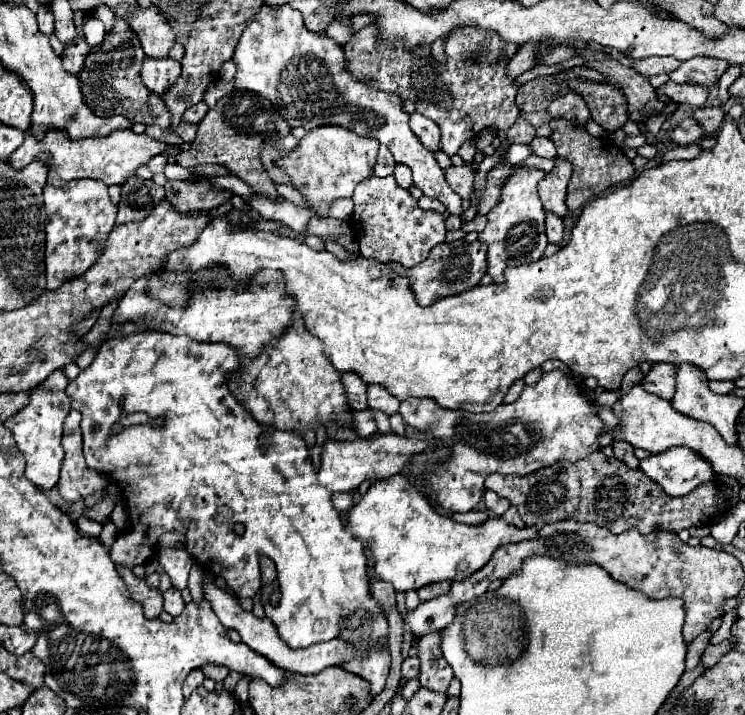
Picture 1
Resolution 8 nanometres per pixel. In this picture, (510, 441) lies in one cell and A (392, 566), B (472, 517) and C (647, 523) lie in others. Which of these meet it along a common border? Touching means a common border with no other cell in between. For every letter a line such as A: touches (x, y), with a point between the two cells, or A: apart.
A: touches (428, 497)
B: touches (463, 512)
C: touches (538, 469)

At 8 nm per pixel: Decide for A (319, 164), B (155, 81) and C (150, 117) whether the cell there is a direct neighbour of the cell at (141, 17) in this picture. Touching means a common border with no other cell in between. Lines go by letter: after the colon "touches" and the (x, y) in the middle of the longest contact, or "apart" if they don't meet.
A: apart
B: touches (156, 58)
C: touches (138, 39)

